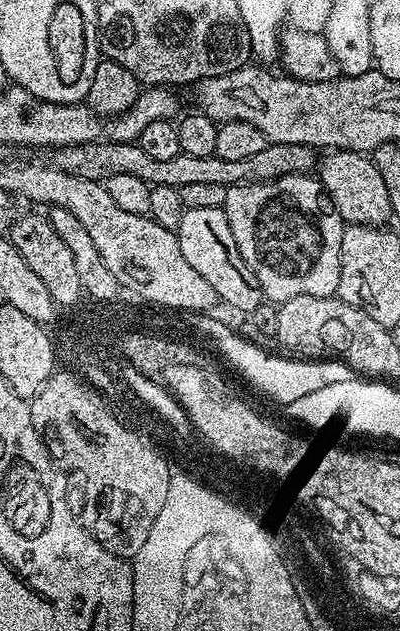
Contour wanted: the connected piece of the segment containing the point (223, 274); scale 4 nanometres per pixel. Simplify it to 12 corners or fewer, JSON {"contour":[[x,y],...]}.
{"contour":[[222,208],[184,209],[181,255],[222,304],[265,301]]}

